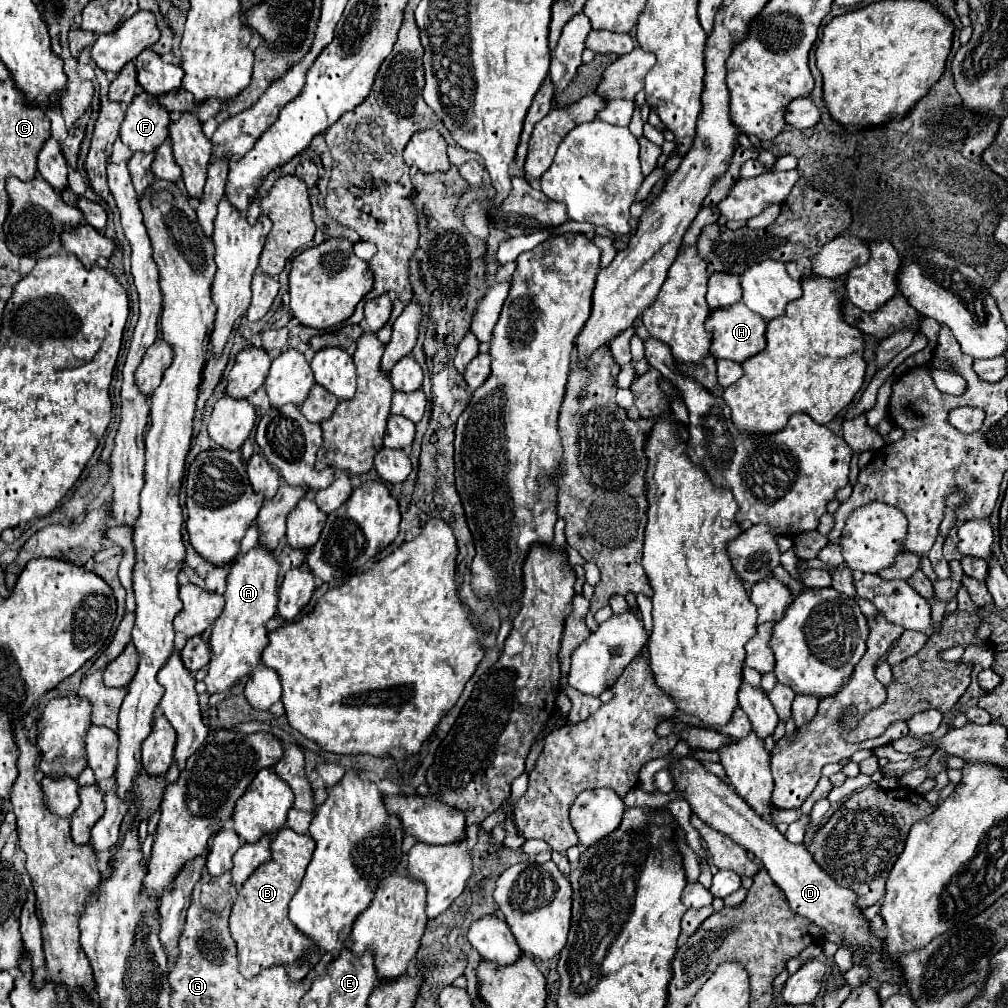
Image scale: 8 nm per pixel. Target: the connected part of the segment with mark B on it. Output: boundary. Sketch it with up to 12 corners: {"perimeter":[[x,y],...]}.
{"perimeter":[[291,828],[239,888],[229,928],[245,978],[303,980],[321,950],[287,918],[315,844]]}

